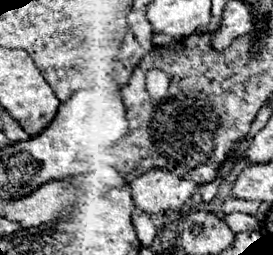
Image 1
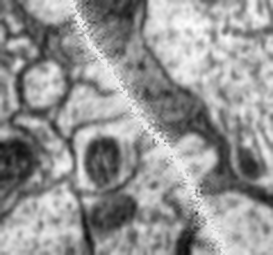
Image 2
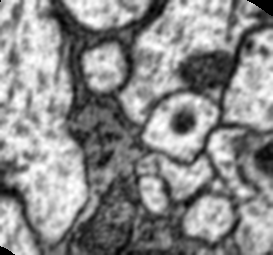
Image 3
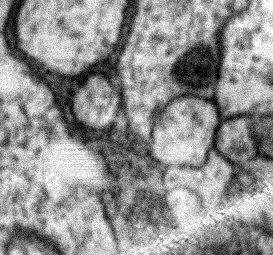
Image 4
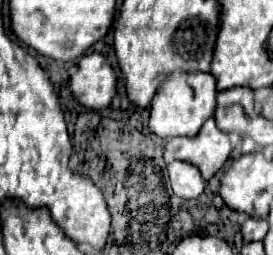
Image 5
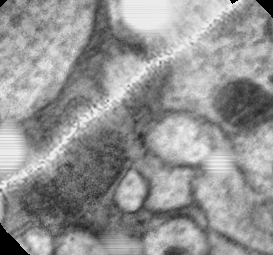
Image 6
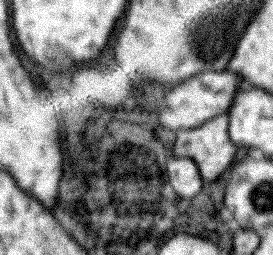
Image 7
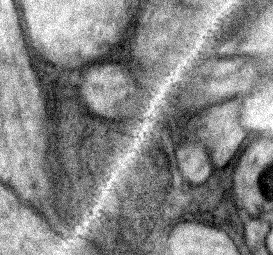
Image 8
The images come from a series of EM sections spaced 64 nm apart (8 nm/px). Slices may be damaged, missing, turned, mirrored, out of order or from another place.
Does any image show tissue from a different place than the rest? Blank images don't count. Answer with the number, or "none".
1

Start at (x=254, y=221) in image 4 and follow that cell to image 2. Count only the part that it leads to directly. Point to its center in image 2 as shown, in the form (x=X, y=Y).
(x=42, y=83)

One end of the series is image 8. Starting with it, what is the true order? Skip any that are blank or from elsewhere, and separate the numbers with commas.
8, 7, 6, 5, 4, 3, 2

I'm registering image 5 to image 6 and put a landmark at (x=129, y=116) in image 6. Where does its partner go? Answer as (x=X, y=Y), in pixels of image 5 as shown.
(x=132, y=127)

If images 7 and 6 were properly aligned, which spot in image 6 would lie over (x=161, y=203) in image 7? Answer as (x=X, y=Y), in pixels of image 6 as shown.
(x=99, y=193)

